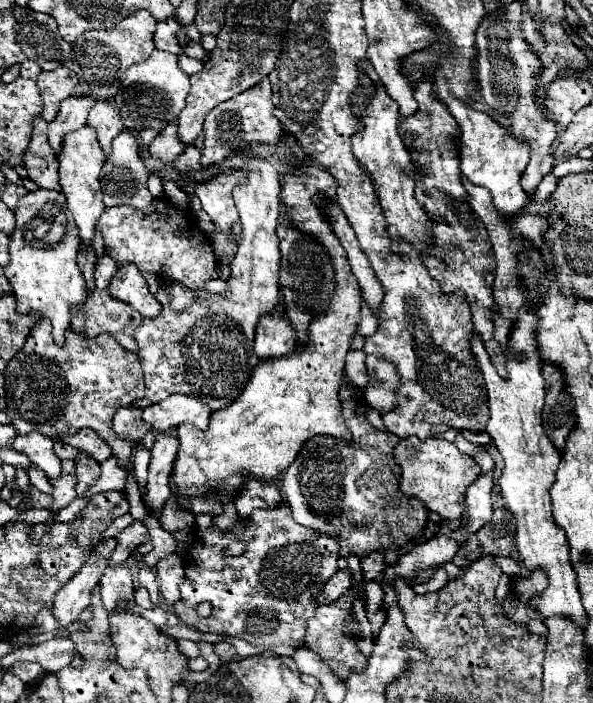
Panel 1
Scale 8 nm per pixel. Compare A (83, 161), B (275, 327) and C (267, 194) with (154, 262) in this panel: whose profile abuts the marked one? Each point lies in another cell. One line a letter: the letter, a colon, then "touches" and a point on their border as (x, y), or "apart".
A: touches (100, 216)
B: apart
C: touches (187, 287)

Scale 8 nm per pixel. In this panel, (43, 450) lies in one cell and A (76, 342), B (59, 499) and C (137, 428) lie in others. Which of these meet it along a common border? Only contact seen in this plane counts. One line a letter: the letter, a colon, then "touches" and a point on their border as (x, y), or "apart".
A: touches (36, 432)
B: touches (60, 472)
C: apart

